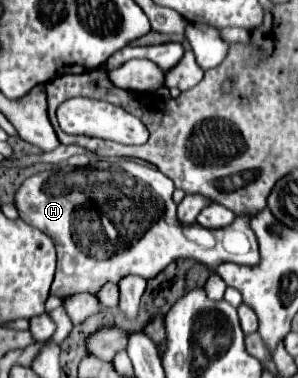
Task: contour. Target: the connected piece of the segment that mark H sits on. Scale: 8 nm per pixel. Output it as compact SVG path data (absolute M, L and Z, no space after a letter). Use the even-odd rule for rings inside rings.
M102 158L98 162L90 162L88 168L70 168L58 166L44 172L36 172L28 176L22 186L16 190L16 208L20 218L42 230L44 234L52 236L58 252L58 268L52 282L52 294L54 296L70 296L78 292L90 292L96 294L102 284L114 282L118 284L120 278L128 274L138 274L142 278L154 278L158 272L162 272L168 264L190 258L200 264L206 264L208 268L216 268L222 262L236 262L246 266L256 266L260 260L258 254L258 240L256 234L250 228L250 220L246 216L236 216L234 224L226 228L206 230L200 224L180 224L176 216L176 202L172 200L174 184L168 176L164 176L154 166L144 166L134 160L120 160L120 158ZM80 188L96 190L96 196L92 192L92 198L82 192ZM106 192L116 192L116 198L106 196ZM136 230L146 230L136 240Z

